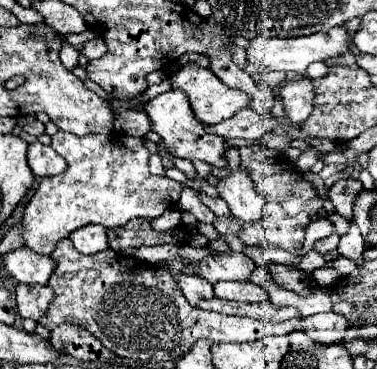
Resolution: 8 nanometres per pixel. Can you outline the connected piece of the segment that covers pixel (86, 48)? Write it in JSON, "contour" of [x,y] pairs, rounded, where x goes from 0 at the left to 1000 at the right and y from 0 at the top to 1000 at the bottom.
{"contour":[[[252,100],[252,106],[241,106],[241,111],[231,111],[231,117],[220,122],[220,149],[225,149],[231,160],[263,160],[263,154],[273,154],[279,144],[284,144],[284,122],[279,122],[273,100]]]}

